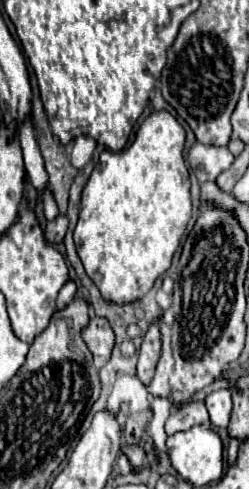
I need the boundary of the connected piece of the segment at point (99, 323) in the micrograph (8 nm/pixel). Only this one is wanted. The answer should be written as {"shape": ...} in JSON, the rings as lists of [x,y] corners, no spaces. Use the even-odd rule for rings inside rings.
{"shape":[[[92,317],[90,323],[82,329],[82,339],[92,351],[92,355],[100,359],[108,359],[112,347],[114,347],[114,333],[108,325],[106,319],[102,317]]]}

